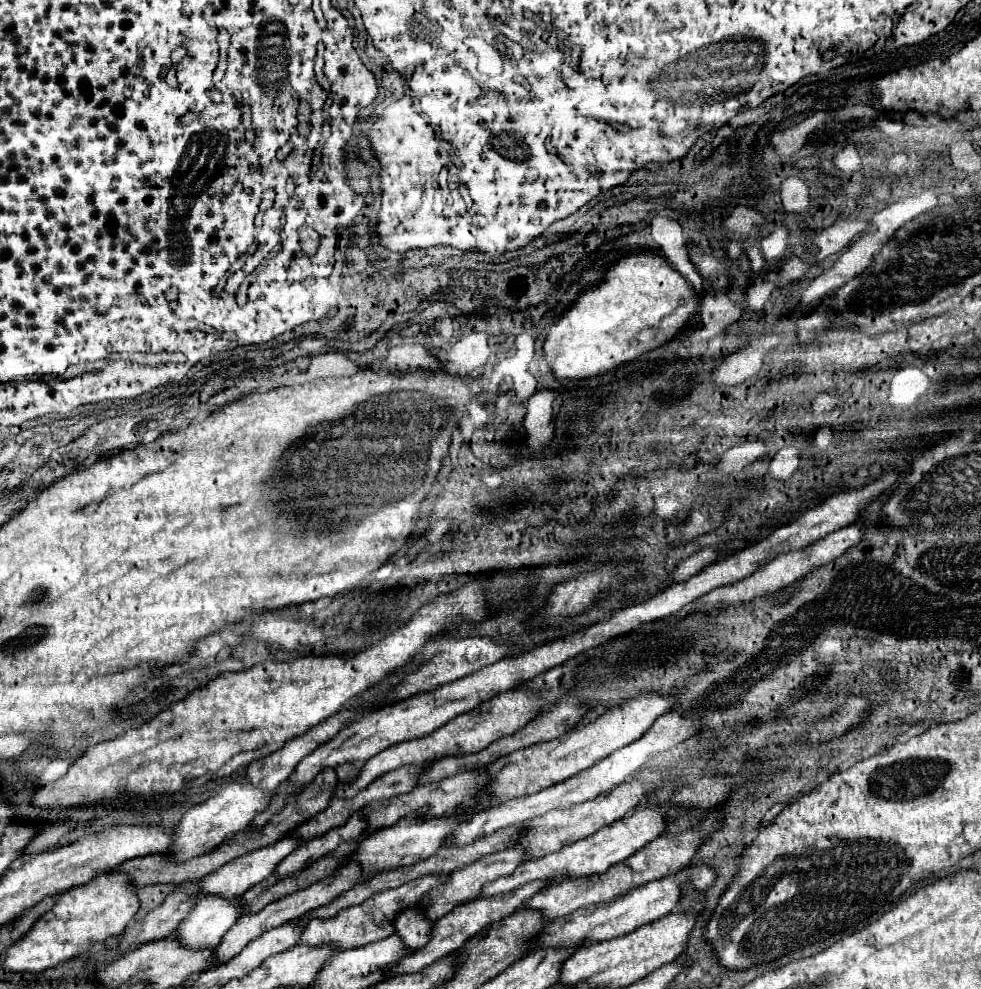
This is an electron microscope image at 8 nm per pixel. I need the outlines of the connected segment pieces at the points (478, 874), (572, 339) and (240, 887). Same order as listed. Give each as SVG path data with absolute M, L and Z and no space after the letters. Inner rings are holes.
M512 846L508 850L502 850L502 852L496 852L496 854L488 854L488 856L480 858L478 862L462 868L462 870L454 870L452 872L452 882L444 884L444 888L438 888L436 892L432 892L432 896L426 896L420 904L426 904L428 918L436 918L438 920L444 914L448 914L454 906L460 906L460 904L466 904L470 900L476 900L486 884L490 884L490 882L494 882L494 880L498 880L502 876L510 876L522 862L526 862L524 858L526 858L524 846Z
M652 252L628 254L606 272L606 280L600 288L590 288L588 296L576 300L574 312L566 310L548 326L544 344L546 360L558 378L602 374L620 366L624 360L673 340L685 329L686 318L696 310L699 301L700 296L692 284L662 256Z
M294 834L294 836L286 836L286 838L280 840L280 842L268 844L268 846L264 846L264 848L258 848L258 850L252 850L252 852L248 852L248 854L244 854L244 856L234 858L232 862L228 862L226 866L222 866L220 870L216 870L216 872L212 872L212 874L208 874L206 878L200 880L204 894L208 894L208 896L210 896L210 894L242 896L248 888L252 888L252 886L258 884L260 880L268 878L268 876L276 870L276 866L278 866L288 854L292 854L292 852L298 848L298 844L300 844L300 842L298 842L298 836Z

